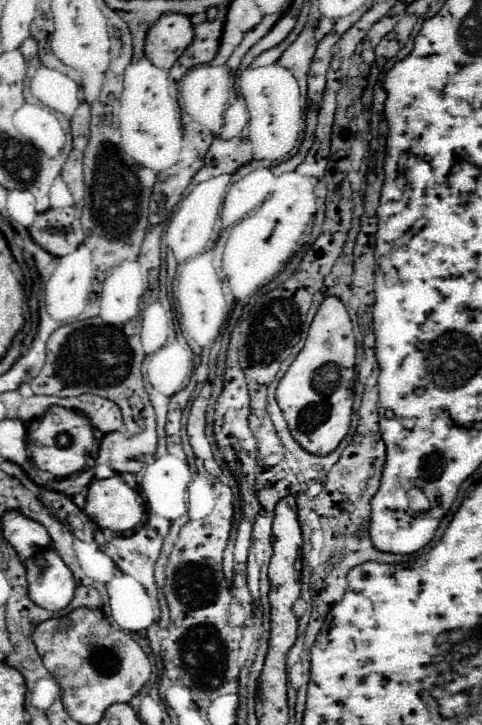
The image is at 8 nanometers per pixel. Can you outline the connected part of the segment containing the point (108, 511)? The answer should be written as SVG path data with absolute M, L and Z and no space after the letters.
M119 477L95 479L87 491L85 513L101 529L125 533L135 529L145 515L145 505L139 503L139 495Z

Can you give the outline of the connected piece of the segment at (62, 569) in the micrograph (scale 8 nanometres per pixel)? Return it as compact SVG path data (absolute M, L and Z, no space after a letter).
M53 549L37 553L25 567L31 601L49 611L61 611L71 603L77 585L71 569Z

